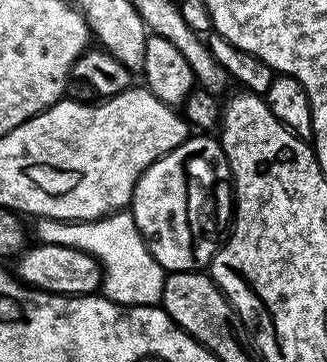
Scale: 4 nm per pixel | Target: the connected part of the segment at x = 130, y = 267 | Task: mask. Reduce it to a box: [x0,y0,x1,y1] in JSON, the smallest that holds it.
[35,211,163,307]

